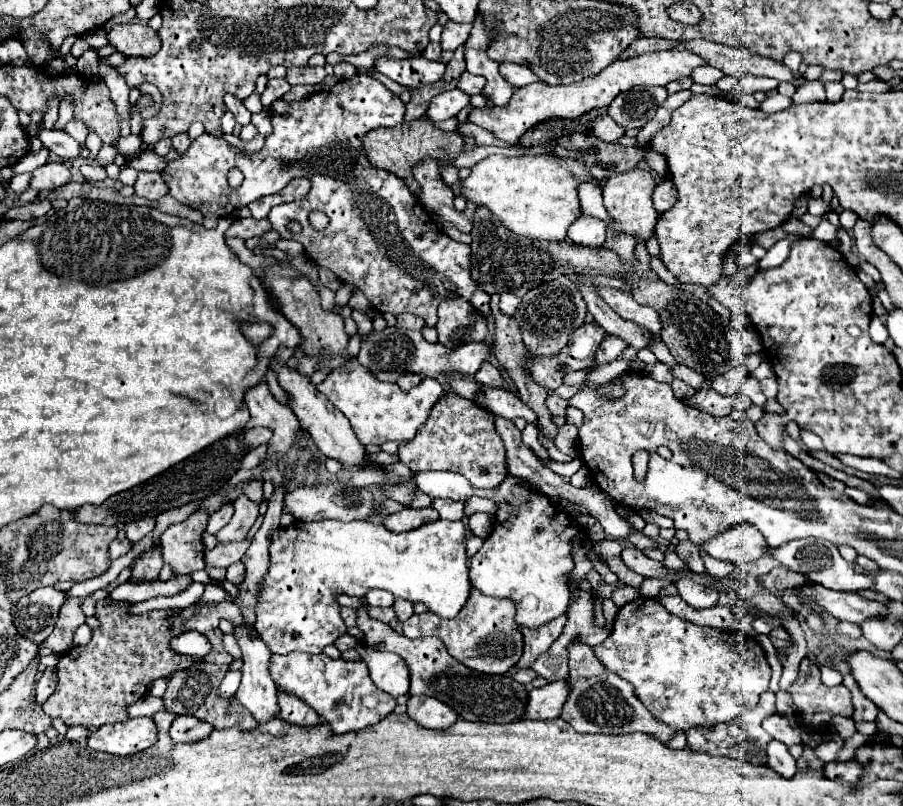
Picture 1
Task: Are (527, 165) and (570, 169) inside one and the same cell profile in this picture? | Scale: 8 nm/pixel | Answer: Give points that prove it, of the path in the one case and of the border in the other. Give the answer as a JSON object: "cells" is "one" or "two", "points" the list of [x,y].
{"cells":"one","points":[[548,164]]}

